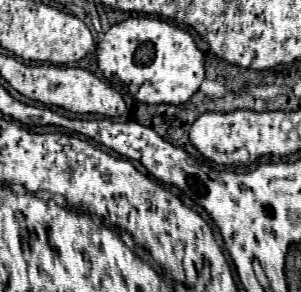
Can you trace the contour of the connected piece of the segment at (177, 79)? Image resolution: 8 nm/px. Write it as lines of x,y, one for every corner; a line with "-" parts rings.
130,17
122,23
112,25
106,35
102,37
96,46
98,67
104,77
109,82
111,75
118,75
118,78
126,85
138,85
136,101
148,103
148,105
182,105
186,103
200,87
204,81
204,55
196,47
192,35
172,23
160,21
160,19
150,19
150,17

